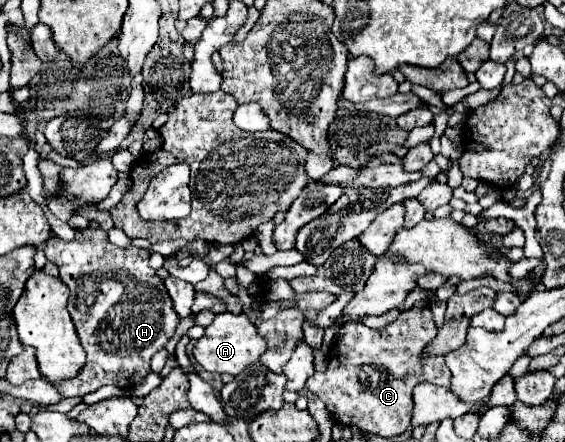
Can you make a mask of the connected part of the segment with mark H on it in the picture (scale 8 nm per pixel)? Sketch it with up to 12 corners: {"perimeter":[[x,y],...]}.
{"perimeter":[[101,228],[45,256],[71,292],[85,370],[55,388],[131,388],[179,324],[149,250]]}

